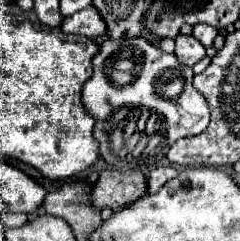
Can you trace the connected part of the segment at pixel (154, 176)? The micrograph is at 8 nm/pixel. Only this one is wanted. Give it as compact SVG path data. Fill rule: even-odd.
M156 167L148 173L148 193L156 193L166 181L174 179L178 175L178 171L174 167Z

